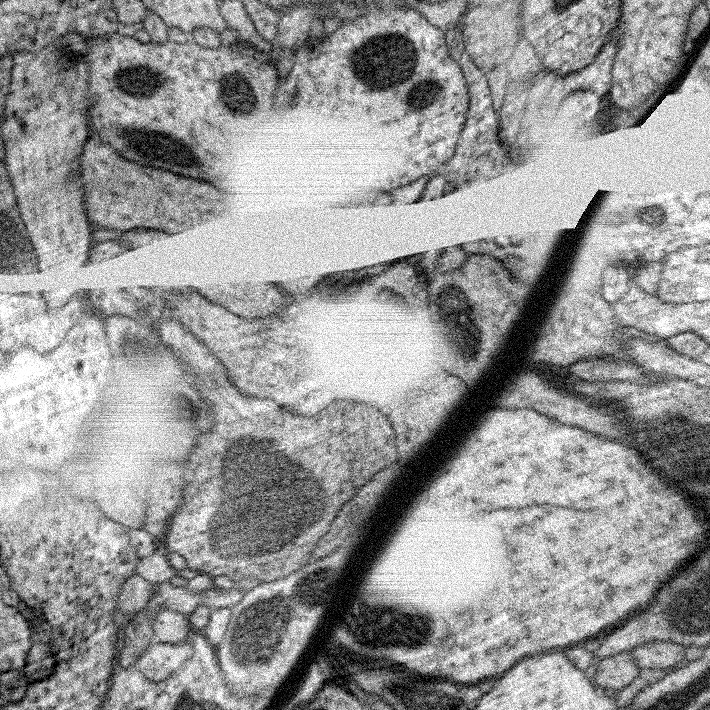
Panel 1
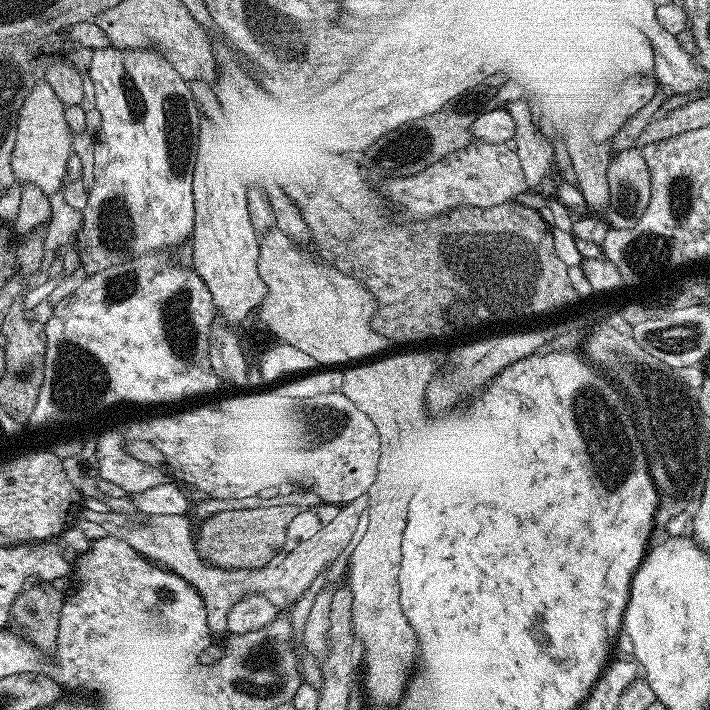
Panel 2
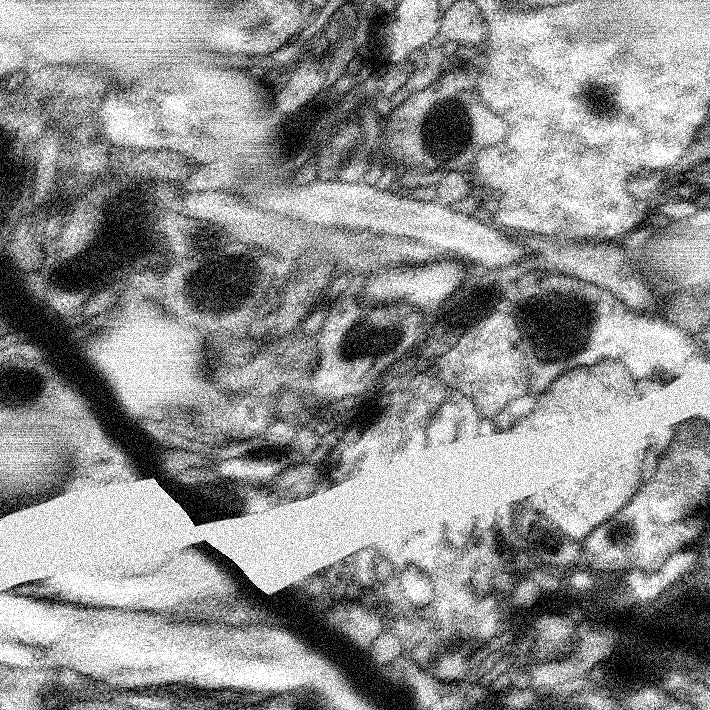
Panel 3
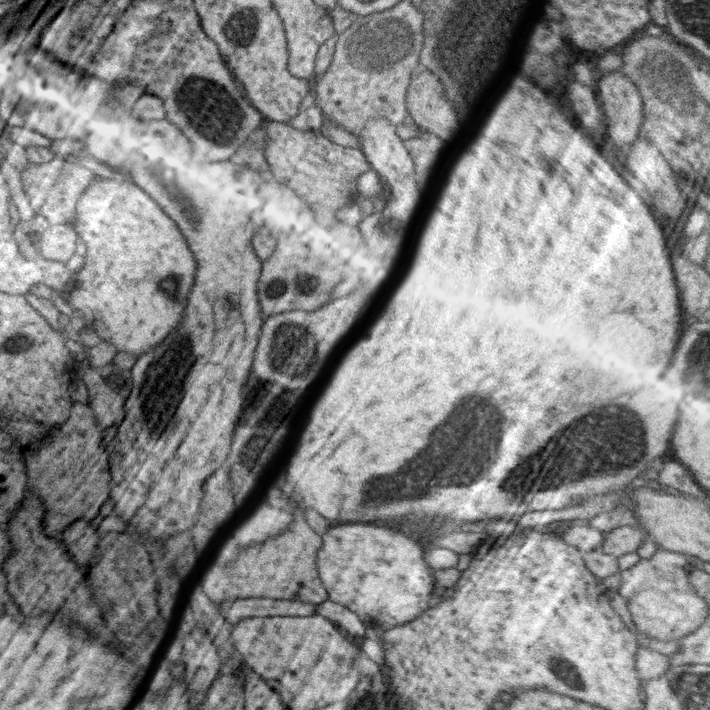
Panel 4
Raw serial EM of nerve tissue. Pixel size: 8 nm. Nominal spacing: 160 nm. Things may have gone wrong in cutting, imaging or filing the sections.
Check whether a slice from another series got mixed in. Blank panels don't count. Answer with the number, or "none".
3

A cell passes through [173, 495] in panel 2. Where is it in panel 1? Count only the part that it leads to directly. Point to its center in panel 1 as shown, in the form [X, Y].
[576, 109]

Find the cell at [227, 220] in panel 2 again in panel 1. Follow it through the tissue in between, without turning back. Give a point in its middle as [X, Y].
[116, 195]

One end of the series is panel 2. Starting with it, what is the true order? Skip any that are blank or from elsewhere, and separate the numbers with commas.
2, 1, 4

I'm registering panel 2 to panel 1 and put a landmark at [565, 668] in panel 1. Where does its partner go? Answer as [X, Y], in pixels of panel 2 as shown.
[636, 631]

